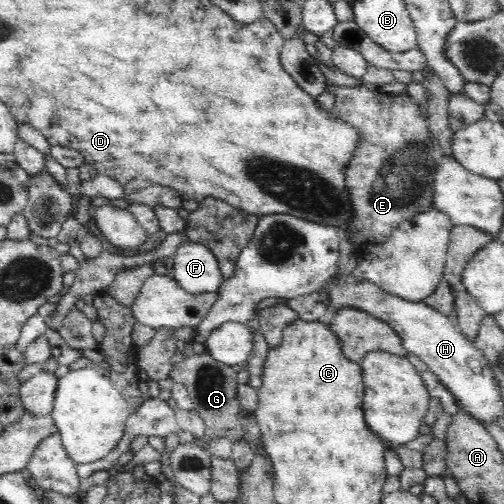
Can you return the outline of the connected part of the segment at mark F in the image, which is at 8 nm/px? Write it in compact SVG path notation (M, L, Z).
M182 242L173 256L176 282L192 294L218 292L224 282L221 266L202 242Z

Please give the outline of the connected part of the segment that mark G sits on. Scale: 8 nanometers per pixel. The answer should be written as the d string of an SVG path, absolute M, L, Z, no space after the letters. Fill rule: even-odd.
M206 350L200 354L189 355L184 360L174 364L169 372L174 383L181 383L187 387L190 399L195 404L194 411L200 414L205 422L205 436L203 440L208 444L214 439L223 437L234 444L243 439L245 431L241 425L240 402L237 398L237 372L223 362L218 362Z

